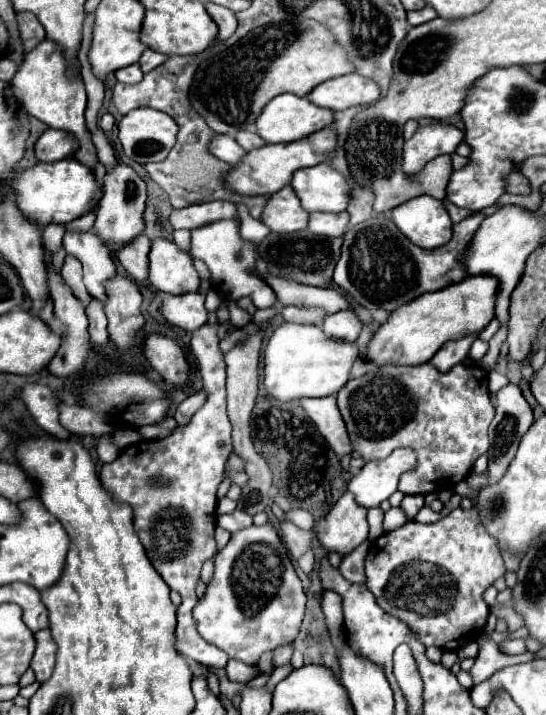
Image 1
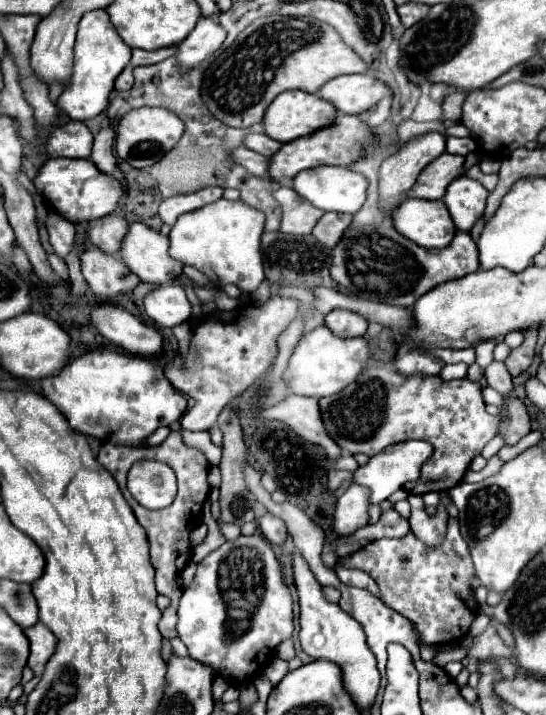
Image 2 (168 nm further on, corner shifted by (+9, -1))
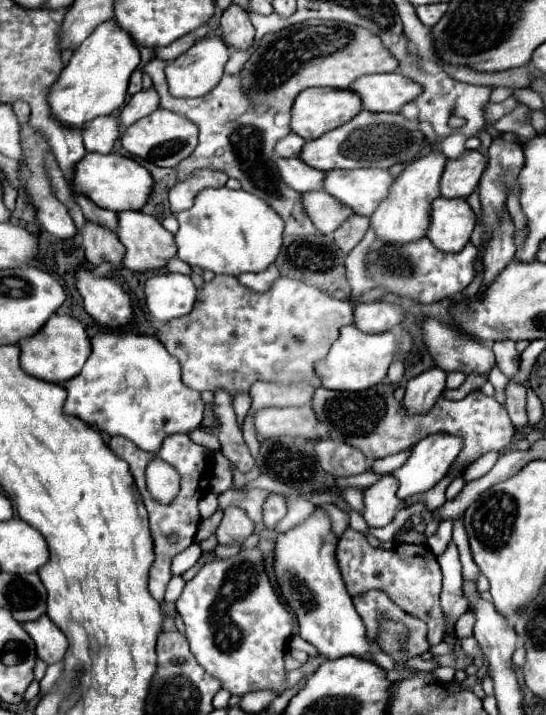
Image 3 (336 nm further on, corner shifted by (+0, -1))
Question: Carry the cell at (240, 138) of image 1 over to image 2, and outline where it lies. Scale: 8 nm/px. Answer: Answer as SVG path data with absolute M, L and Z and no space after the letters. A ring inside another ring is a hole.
M249 133L249 135L245 135L243 145L247 149L253 149L253 151L269 157L269 155L273 155L279 149L281 143L275 141L275 139L271 139L271 137L267 137L267 135L263 135L263 133L259 133L259 135L257 133Z

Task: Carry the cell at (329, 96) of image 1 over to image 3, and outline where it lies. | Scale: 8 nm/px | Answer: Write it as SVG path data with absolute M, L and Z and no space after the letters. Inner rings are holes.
M402 73L364 75L350 87L362 99L366 111L398 111L402 105L414 101L422 93L422 85L404 77Z

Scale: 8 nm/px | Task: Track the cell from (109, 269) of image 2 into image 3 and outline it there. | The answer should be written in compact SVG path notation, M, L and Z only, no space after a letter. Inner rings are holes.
M86 221L82 227L82 239L84 239L84 251L86 261L92 265L112 263L120 265L124 257L124 247L114 231L106 231L106 227L98 227L98 223Z

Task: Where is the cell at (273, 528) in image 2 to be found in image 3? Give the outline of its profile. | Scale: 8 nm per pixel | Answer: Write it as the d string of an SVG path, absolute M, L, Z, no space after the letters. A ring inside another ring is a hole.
M270 493L266 503L262 505L262 521L268 529L272 529L286 513L286 499L282 495Z

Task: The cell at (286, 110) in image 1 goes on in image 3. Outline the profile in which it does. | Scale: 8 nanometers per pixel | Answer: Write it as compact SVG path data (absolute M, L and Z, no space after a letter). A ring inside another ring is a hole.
M304 89L294 105L292 105L292 133L304 137L306 141L312 141L344 123L348 123L354 115L358 115L362 111L362 101L358 99L358 95L350 89L346 91L334 91L334 89Z

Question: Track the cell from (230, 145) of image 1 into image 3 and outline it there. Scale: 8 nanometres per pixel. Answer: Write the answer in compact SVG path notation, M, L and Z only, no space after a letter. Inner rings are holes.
M276 159L276 165L280 169L280 177L286 183L290 183L294 191L298 193L324 191L322 183L324 183L326 173L306 165L302 159Z

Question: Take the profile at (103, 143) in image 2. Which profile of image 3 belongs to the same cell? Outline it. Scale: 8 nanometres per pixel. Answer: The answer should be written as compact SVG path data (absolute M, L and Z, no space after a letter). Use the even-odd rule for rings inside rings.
M154 87L142 89L136 95L132 95L130 101L126 103L126 107L120 111L120 121L122 121L124 129L130 127L132 123L136 123L138 119L150 115L154 109L158 109L158 103L160 103L160 99L158 99L158 93L154 91Z

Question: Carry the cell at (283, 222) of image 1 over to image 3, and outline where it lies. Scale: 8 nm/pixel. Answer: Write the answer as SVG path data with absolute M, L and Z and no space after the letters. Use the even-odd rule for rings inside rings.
M314 191L314 193L304 193L304 207L312 219L312 223L318 227L322 233L334 233L354 211L346 207L344 203L338 203L338 199L332 199L330 193L326 191Z

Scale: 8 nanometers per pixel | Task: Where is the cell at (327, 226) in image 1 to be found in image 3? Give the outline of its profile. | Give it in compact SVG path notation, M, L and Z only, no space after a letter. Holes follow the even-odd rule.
M352 215L352 217L346 219L346 223L344 223L340 229L336 229L336 231L332 233L332 237L334 237L336 245L338 245L344 253L350 253L350 251L362 241L362 237L364 237L364 233L368 231L368 227L370 227L370 219L368 219L368 217Z

